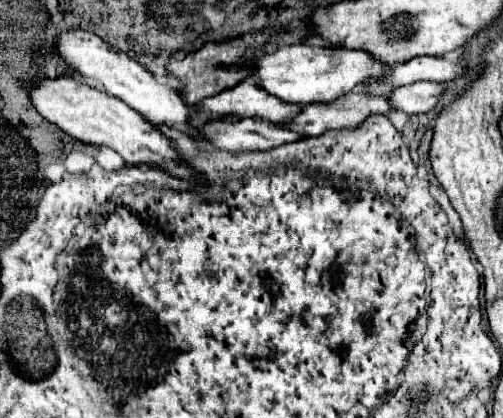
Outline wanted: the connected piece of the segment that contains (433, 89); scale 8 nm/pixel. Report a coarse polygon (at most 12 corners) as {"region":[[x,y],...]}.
{"region":[[416,81],[396,87],[390,103],[408,115],[428,113],[444,83]]}

